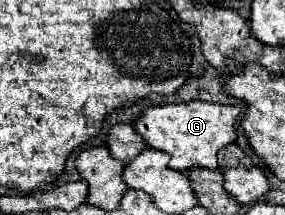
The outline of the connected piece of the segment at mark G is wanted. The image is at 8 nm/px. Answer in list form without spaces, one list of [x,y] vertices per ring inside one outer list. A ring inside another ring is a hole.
[[[189,101],[177,105],[149,107],[135,123],[135,131],[143,135],[149,147],[169,153],[169,167],[177,171],[187,171],[193,167],[217,169],[217,151],[225,145],[235,143],[237,123],[241,121],[241,107],[223,105],[223,103],[205,103]]]

